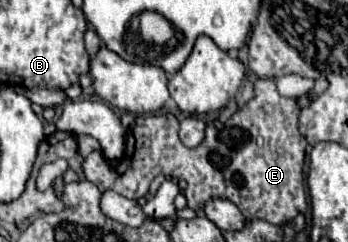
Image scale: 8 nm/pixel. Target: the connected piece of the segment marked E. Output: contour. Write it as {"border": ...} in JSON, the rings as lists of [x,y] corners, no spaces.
{"border":[[[256,79],[254,85],[264,85],[264,95],[254,97],[238,109],[224,125],[216,121],[206,125],[204,141],[188,149],[178,139],[178,119],[172,113],[136,117],[136,125],[128,135],[132,155],[120,163],[120,171],[108,165],[100,151],[86,157],[84,175],[100,191],[112,189],[128,199],[140,199],[148,193],[152,179],[158,173],[184,177],[188,183],[184,195],[188,207],[198,211],[206,199],[228,199],[236,203],[246,221],[262,219],[272,225],[284,225],[298,213],[308,209],[304,191],[304,161],[306,139],[298,131],[300,107],[296,99],[282,97],[274,79]]]}

